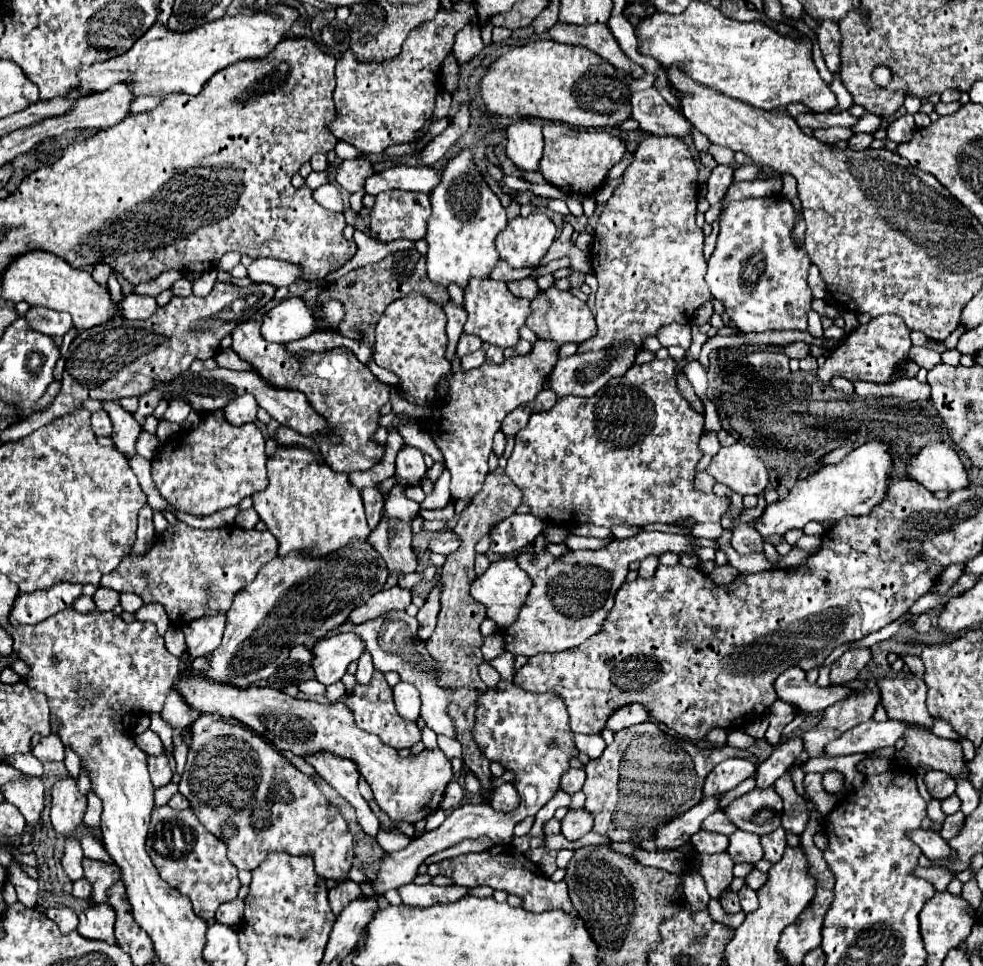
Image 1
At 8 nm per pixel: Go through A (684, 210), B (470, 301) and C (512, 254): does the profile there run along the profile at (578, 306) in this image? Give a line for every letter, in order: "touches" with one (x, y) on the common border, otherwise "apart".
A: touches (596, 328)
B: touches (530, 312)
C: apart

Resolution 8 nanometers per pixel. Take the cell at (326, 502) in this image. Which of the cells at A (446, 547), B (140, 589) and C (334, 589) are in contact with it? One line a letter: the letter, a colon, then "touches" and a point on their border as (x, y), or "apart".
A: apart
B: touches (276, 538)
C: touches (324, 553)

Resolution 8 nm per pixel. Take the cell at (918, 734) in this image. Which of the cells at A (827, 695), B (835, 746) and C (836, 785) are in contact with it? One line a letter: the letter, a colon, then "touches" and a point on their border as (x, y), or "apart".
A: apart
B: touches (904, 732)
C: apart

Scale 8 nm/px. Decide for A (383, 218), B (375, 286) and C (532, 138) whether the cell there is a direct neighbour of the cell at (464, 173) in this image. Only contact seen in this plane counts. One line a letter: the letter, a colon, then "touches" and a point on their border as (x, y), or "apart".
A: touches (429, 216)
B: touches (429, 277)
C: apart

